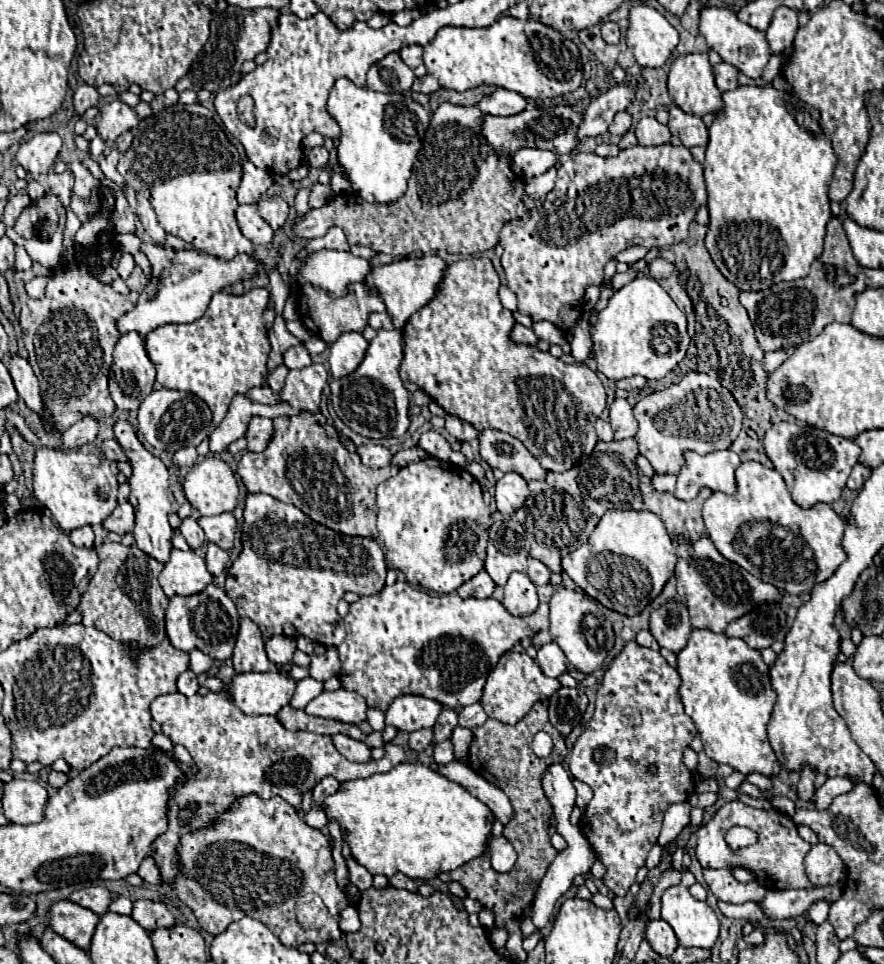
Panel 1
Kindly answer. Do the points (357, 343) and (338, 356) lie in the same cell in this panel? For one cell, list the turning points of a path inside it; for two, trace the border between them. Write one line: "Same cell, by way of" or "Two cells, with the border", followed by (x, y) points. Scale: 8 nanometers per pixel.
Same cell, by way of (347, 350)

